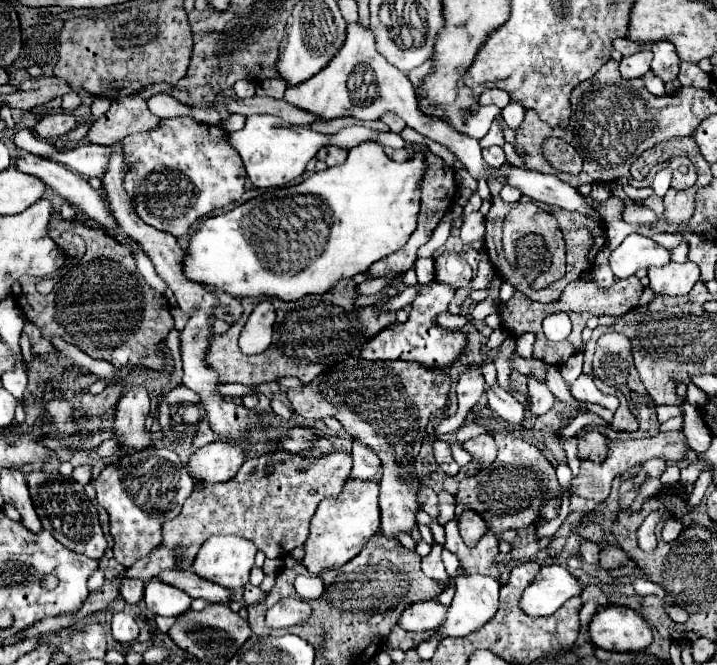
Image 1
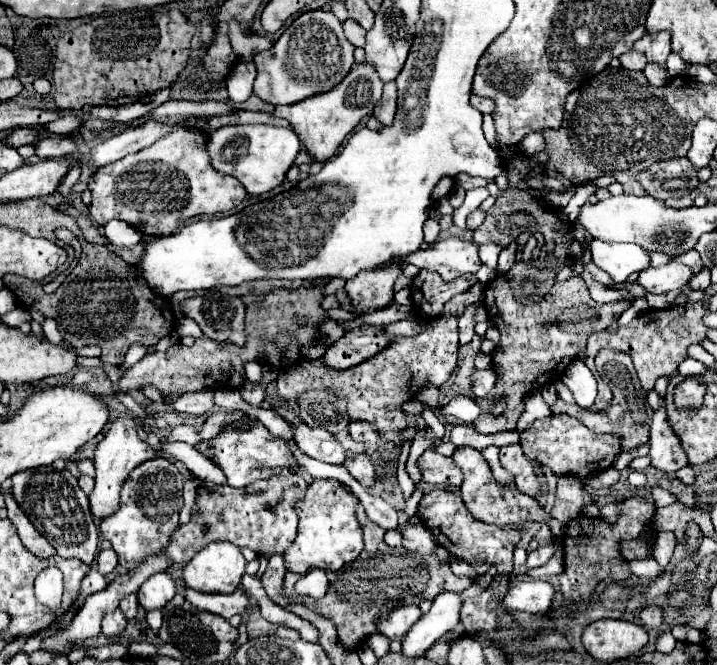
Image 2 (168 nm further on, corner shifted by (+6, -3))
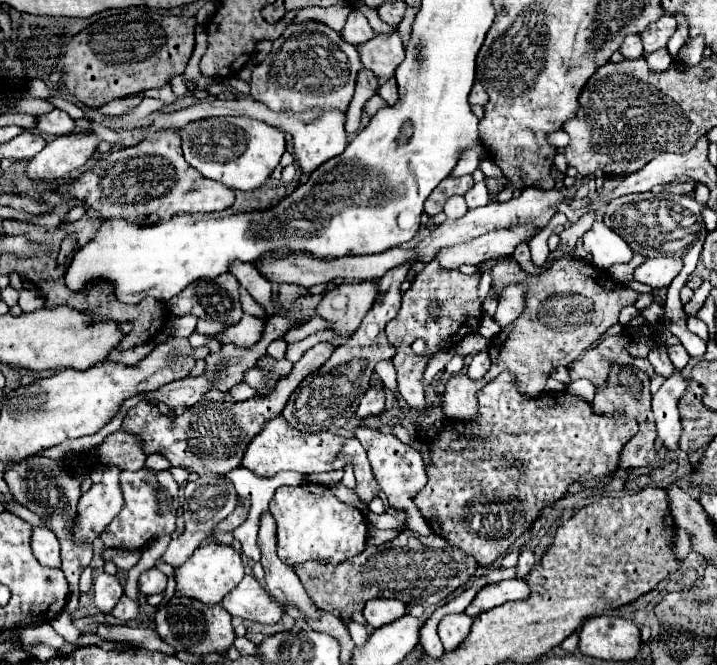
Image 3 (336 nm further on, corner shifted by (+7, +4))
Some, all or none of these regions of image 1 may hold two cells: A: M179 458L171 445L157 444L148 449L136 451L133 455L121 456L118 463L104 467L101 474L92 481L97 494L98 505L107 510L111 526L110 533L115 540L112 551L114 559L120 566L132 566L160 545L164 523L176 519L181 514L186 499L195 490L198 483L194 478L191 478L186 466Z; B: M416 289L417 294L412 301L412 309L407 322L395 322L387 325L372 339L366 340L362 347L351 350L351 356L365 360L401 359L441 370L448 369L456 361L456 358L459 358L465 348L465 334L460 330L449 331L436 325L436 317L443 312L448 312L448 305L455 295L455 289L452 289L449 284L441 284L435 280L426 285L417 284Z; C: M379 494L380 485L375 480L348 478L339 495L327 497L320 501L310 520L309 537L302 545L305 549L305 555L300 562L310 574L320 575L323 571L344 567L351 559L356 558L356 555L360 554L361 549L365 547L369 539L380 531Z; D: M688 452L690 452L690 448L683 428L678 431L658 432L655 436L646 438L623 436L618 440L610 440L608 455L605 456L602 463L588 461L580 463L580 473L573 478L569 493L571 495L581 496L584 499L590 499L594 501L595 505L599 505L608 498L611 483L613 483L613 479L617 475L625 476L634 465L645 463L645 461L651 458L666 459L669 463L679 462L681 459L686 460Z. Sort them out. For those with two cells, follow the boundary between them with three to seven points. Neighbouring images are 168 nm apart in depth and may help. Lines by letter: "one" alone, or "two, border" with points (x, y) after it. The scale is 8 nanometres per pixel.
A: one
B: one
C: one
D: one

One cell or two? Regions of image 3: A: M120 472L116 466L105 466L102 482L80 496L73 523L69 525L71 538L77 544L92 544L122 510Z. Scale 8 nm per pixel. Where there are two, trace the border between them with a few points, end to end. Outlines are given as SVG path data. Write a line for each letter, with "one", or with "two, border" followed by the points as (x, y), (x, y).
A: one

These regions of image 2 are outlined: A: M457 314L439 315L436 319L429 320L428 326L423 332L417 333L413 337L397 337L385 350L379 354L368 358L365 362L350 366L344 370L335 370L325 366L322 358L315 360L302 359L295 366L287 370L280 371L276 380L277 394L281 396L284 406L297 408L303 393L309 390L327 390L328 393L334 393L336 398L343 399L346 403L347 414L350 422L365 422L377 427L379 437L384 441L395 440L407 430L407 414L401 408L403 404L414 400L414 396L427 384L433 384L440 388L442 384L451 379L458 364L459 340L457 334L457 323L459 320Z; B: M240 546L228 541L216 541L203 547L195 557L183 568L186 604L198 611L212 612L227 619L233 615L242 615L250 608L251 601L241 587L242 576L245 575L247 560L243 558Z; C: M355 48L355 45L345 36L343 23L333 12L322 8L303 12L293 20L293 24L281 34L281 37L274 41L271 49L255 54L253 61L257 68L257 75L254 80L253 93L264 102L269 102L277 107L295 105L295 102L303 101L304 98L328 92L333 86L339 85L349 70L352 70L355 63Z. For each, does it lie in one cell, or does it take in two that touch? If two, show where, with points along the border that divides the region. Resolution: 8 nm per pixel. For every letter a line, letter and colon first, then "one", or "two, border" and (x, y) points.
A: one
B: two, border (240, 586), (232, 592), (226, 593), (205, 592), (186, 587)
C: one

